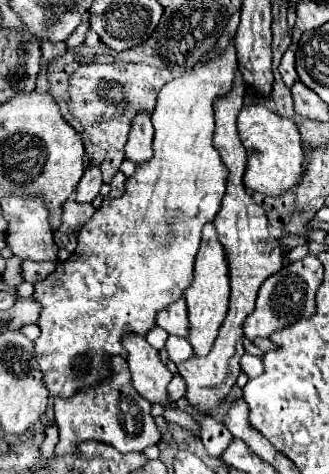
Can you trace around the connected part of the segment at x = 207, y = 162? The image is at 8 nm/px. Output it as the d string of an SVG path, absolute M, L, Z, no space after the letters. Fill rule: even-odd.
M229 45L215 61L205 65L197 63L193 73L163 85L157 97L157 107L151 115L155 127L153 157L137 165L137 173L127 179L127 191L123 197L103 199L103 205L95 211L93 219L79 231L79 245L71 257L57 263L55 273L35 285L35 299L43 307L37 323L41 335L35 341L35 351L49 397L69 399L75 393L111 377L107 361L115 355L127 359L123 337L131 333L145 337L155 327L155 315L175 303L191 285L201 229L207 221L215 219L225 195L227 167L213 147L213 101L231 89L235 67L235 47Z

